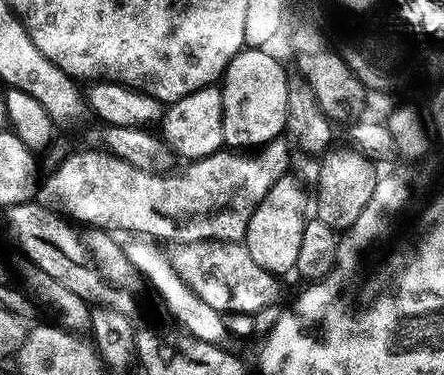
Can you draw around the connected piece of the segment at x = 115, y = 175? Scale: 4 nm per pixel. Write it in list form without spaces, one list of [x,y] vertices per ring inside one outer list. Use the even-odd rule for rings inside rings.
[[[281,135],[241,156],[240,165],[232,165],[231,152],[219,151],[193,160],[189,169],[171,175],[150,174],[108,151],[101,152],[84,149],[70,154],[45,181],[43,178],[39,182],[39,204],[51,206],[85,227],[125,229],[132,233],[128,235],[189,245],[195,241],[243,242],[255,209],[274,183],[289,172],[293,150],[289,138]]]

